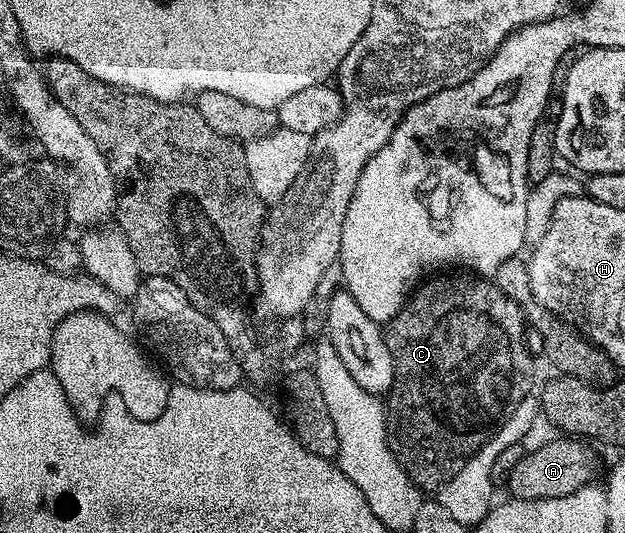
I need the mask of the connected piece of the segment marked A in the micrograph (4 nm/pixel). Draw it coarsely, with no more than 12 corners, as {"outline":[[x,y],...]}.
{"outline":[[578,438],[530,448],[509,495],[547,500],[587,487],[598,456]]}

